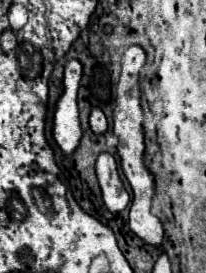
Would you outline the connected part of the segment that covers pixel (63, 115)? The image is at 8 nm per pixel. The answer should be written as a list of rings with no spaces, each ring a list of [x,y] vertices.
[[[69,60],[63,72],[63,94],[55,102],[53,112],[53,140],[65,156],[73,152],[73,141],[80,141],[82,129],[77,105],[77,88],[83,74],[79,60]]]

